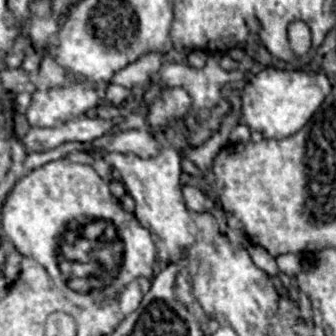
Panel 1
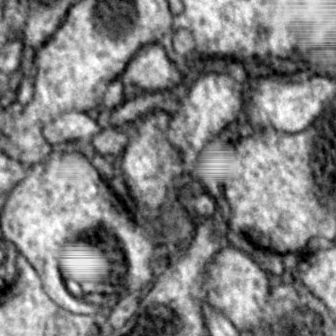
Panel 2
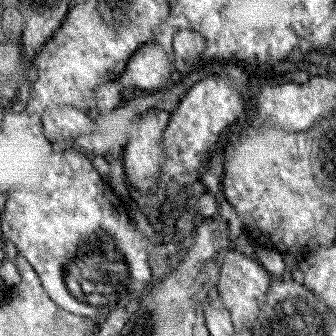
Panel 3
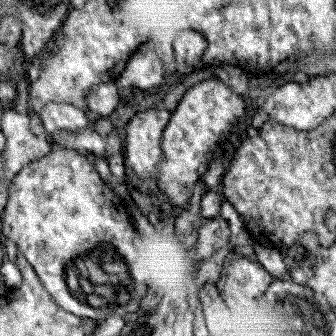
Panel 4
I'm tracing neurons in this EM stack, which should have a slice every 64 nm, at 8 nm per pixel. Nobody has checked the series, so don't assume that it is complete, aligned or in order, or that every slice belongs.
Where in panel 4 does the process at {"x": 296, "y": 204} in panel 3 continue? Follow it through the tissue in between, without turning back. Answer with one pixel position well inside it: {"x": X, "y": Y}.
{"x": 286, "y": 179}

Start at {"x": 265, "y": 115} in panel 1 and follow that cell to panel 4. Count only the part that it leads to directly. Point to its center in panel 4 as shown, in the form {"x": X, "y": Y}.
{"x": 305, "y": 105}

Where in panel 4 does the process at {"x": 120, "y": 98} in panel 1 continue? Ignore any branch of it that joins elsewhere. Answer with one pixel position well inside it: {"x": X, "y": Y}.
{"x": 101, "y": 99}

